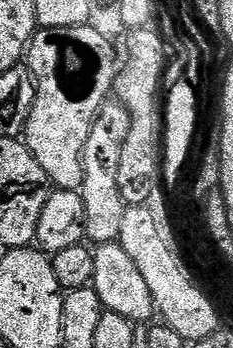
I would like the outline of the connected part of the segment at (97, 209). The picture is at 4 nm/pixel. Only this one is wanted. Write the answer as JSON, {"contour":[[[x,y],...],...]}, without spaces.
{"contour":[[[106,103],[93,120],[91,135],[87,135],[87,147],[83,147],[83,183],[79,192],[83,199],[85,235],[94,246],[120,242],[121,239],[127,206],[119,191],[119,159],[129,130],[129,112],[119,103]]]}

